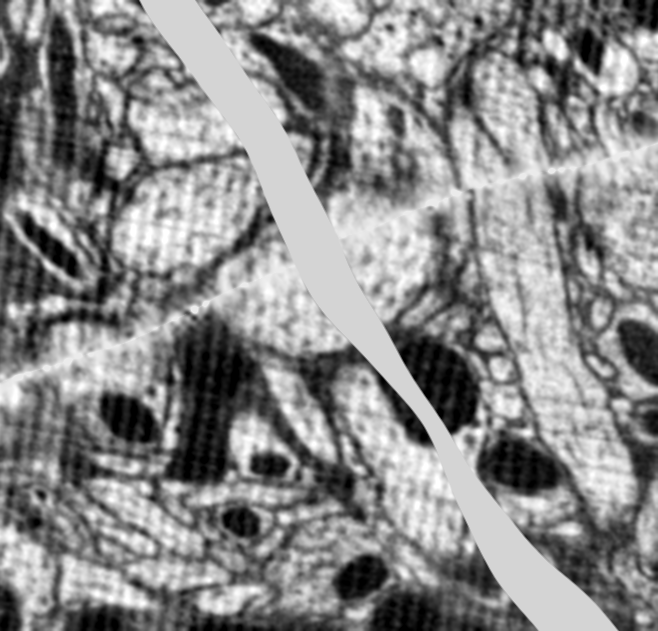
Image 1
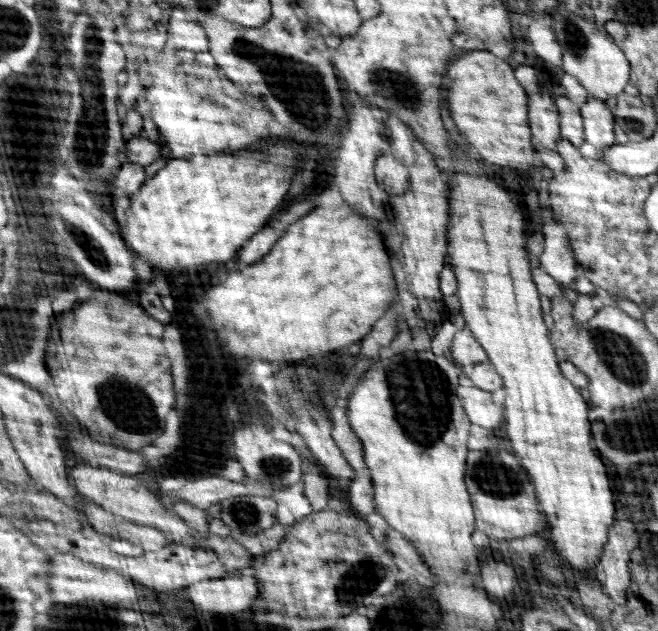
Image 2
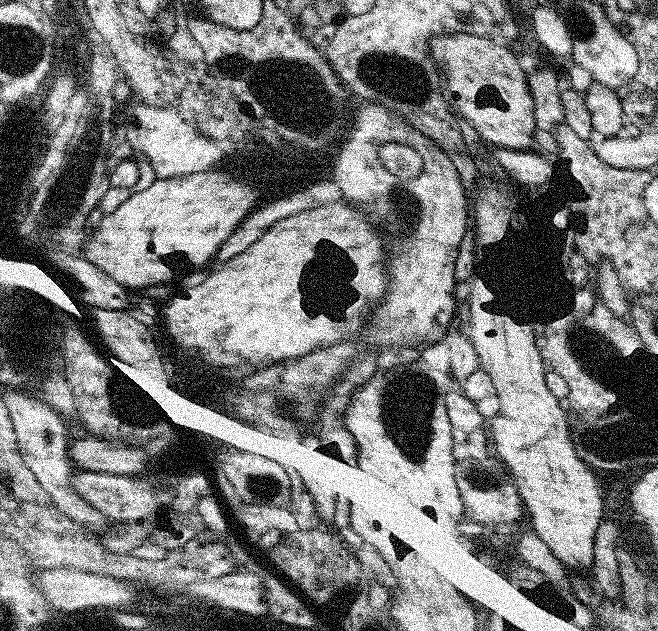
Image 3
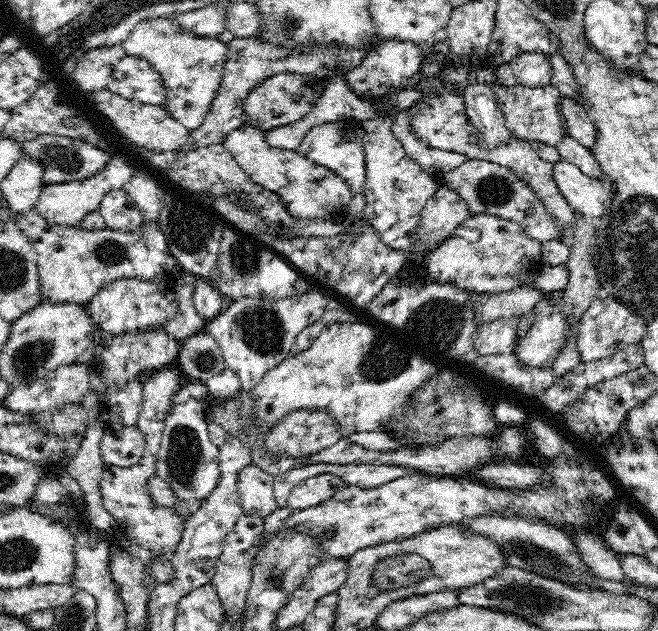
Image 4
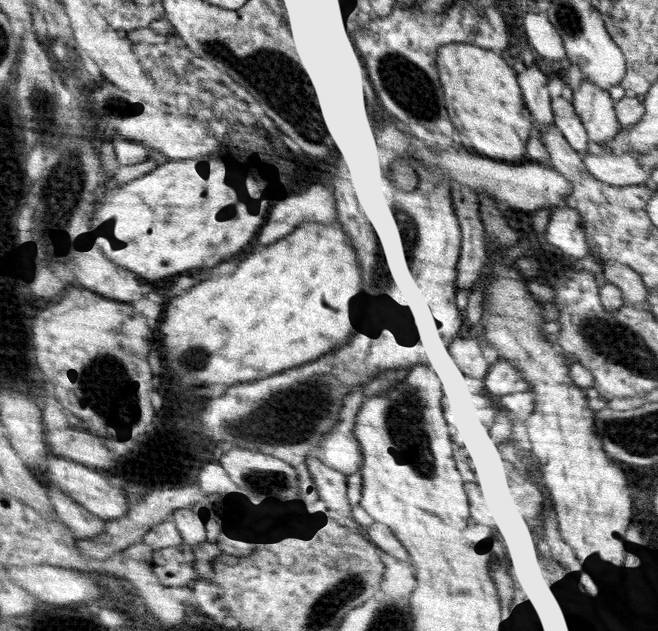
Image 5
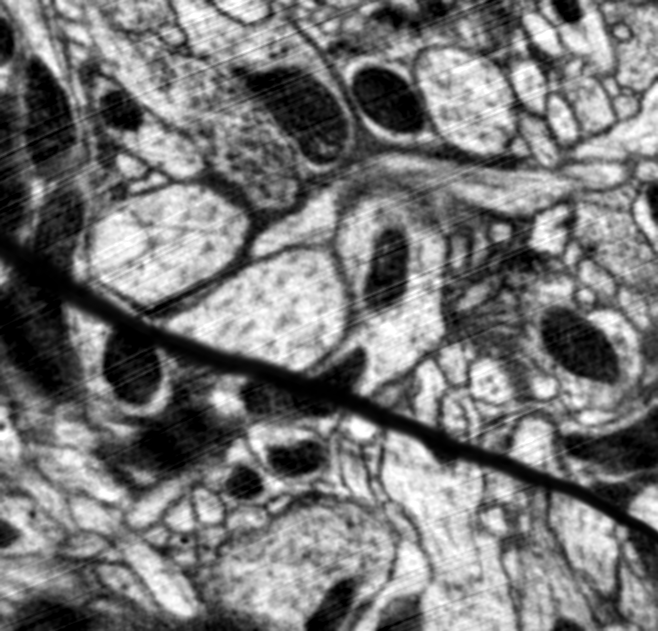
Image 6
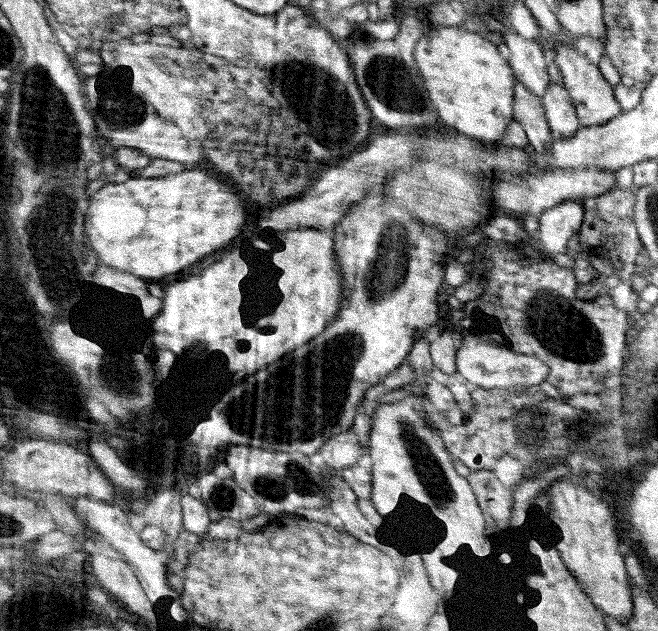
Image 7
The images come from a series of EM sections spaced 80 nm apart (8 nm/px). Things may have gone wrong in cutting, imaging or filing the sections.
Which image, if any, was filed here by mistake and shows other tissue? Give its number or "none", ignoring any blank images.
4

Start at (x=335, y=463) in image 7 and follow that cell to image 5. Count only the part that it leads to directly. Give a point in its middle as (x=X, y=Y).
(x=339, y=452)

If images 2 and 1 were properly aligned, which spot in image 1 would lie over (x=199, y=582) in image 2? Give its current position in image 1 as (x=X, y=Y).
(x=193, y=588)

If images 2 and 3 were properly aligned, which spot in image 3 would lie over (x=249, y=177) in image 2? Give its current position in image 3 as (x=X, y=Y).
(x=228, y=185)

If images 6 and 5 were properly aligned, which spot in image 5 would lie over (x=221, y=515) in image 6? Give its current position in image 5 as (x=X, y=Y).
(x=205, y=533)

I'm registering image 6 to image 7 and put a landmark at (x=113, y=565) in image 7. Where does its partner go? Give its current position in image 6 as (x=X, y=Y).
(x=117, y=570)

